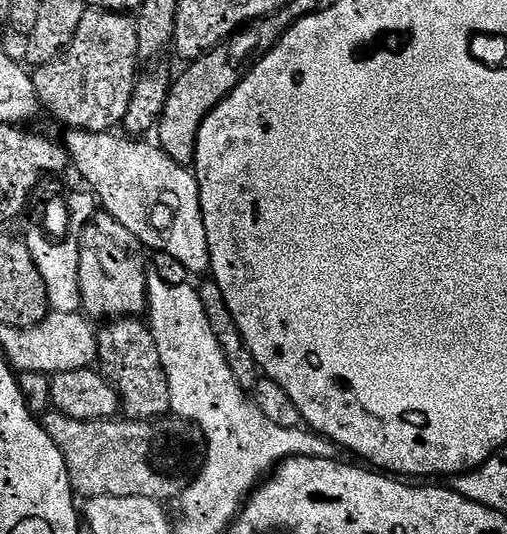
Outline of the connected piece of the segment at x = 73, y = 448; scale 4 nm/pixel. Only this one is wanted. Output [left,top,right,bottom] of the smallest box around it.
[41,411,180,503]

